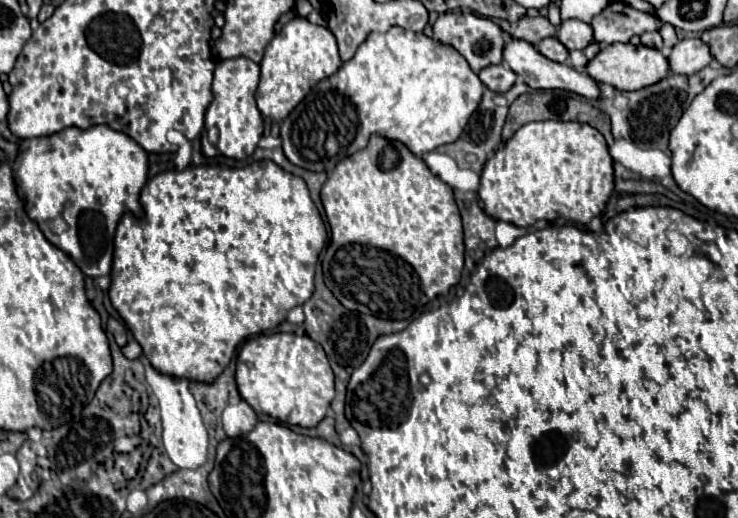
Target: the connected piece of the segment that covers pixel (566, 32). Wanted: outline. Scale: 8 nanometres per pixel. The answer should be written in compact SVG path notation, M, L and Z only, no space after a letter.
M568 19L562 23L556 39L566 45L570 51L572 49L584 49L586 45L594 43L594 37L592 37L592 27L590 23L584 23L580 19Z

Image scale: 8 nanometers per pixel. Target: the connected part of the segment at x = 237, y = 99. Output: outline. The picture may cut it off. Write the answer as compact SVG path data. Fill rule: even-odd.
M234 57L234 59L220 59L216 63L214 83L212 83L214 99L206 109L204 131L202 131L202 153L206 157L214 157L216 147L222 155L232 157L232 159L246 159L254 153L258 139L262 135L262 115L254 101L254 91L256 91L258 79L260 79L260 67L252 59ZM212 127L218 129L216 145L212 145L208 139L208 131Z

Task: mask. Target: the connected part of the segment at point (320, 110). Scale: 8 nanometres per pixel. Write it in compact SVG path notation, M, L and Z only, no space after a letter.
M392 27L386 33L370 33L370 37L358 47L356 55L342 63L332 77L316 83L304 101L300 101L300 105L296 105L296 109L282 121L282 149L288 161L314 173L332 173L338 161L364 149L370 135L382 135L392 141L400 141L414 155L422 157L424 153L430 153L436 147L452 143L460 137L470 115L482 101L482 91L484 85L478 75L450 45L442 45L424 33L414 33L400 27Z

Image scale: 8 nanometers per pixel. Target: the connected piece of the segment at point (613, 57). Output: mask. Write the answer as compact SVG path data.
M616 43L616 45L604 45L600 47L598 55L594 59L588 61L586 65L586 73L598 81L598 83L608 83L614 89L620 91L636 91L648 85L654 85L656 81L660 81L662 77L666 77L668 73L668 59L650 47L644 45L630 45L630 43Z

